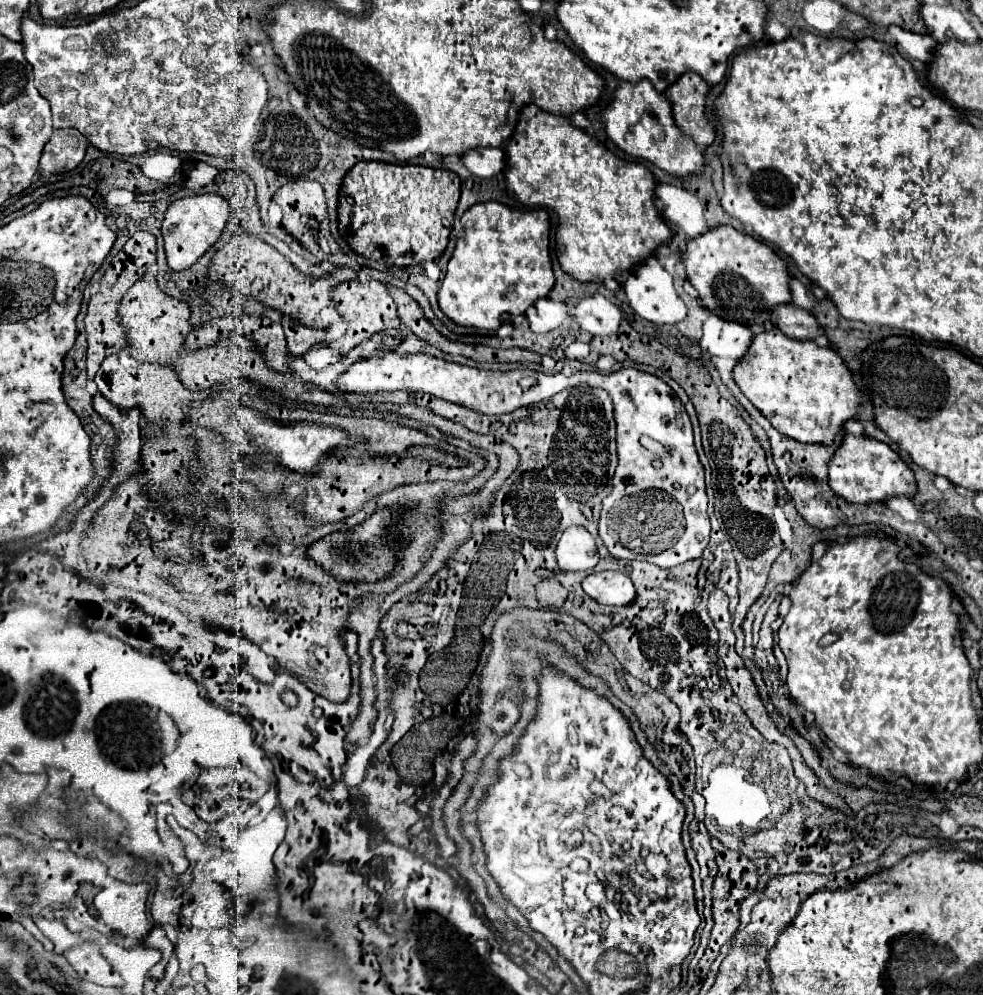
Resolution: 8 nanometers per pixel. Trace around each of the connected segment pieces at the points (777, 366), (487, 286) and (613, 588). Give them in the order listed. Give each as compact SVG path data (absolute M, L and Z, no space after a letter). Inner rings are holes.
M778 328L766 330L752 338L752 344L738 368L732 370L734 382L742 390L742 394L764 414L764 418L784 436L794 438L798 442L820 442L828 444L838 434L840 426L846 420L856 418L856 408L860 404L860 392L852 382L848 368L842 358L830 346L818 346L812 340L792 340L784 336Z
M500 202L474 204L462 216L462 230L438 290L442 312L460 326L482 330L498 330L502 324L514 322L554 286L548 244L550 218L546 210L514 210Z
M592 572L582 580L584 592L600 604L622 606L634 600L636 590L628 574L624 572Z

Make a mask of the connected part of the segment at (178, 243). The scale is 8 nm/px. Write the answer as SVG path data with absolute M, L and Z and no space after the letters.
M192 194L172 202L164 214L162 222L162 236L166 248L166 260L172 270L186 270L196 260L208 252L210 246L222 236L226 222L230 218L230 204L220 194Z

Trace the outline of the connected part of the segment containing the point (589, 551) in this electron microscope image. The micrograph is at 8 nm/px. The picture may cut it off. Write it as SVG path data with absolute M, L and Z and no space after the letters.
M582 526L566 528L556 544L556 560L562 570L592 570L598 564L598 550L592 534Z

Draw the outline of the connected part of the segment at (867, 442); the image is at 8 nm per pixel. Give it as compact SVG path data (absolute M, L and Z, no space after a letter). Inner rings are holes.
M844 436L828 462L828 486L846 502L882 502L890 496L914 496L916 482L912 470L888 444L866 436Z

